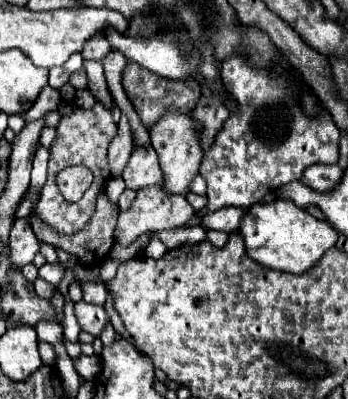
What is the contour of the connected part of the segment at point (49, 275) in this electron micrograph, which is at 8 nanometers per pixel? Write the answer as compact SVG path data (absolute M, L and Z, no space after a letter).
M44 264L42 268L40 268L40 276L46 280L46 282L50 282L50 284L58 284L62 278L64 278L64 266L60 266L60 264Z

